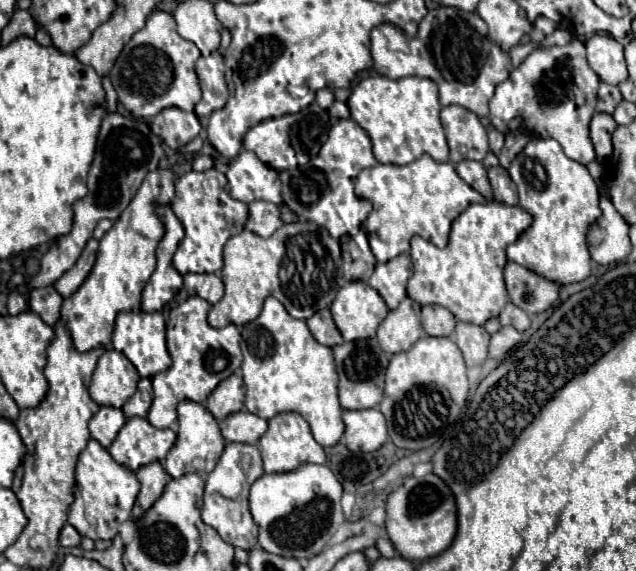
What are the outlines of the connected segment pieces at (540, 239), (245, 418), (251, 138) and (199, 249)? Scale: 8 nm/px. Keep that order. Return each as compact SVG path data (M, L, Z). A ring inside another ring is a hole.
M535 137L511 161L509 173L511 173L511 179L517 185L517 191L519 191L519 205L525 207L525 211L531 213L533 223L529 225L529 229L525 229L519 235L519 239L515 243L511 243L507 247L507 259L515 261L523 267L529 267L531 271L535 271L535 273L539 273L539 275L543 275L551 281L557 281L561 285L583 281L591 273L591 257L589 257L589 251L587 251L585 235L589 231L589 225L601 215L599 187L593 181L593 177L589 175L587 167L569 159L563 153L563 147L555 139Z
M237 411L237 413L231 413L225 419L225 423L221 421L219 427L227 441L257 443L261 435L267 431L267 421L249 411Z
M288 114L282 117L267 119L253 129L247 131L243 139L243 147L247 151L253 151L263 163L277 171L285 169L297 169L298 157L301 145L297 143L297 149L293 149L289 141L289 127L299 117L295 114Z
M189 171L175 183L173 213L183 223L185 239L173 257L173 265L181 275L185 273L219 273L223 267L223 245L233 233L241 233L247 221L247 205L233 199L227 189L227 179L221 171Z

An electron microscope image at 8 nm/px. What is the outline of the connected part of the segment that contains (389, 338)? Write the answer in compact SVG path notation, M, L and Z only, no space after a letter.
M409 297L401 301L397 309L389 311L377 329L377 339L381 343L381 349L389 355L407 351L421 335L423 327Z

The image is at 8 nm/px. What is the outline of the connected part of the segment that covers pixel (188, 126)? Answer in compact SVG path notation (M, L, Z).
M167 107L161 115L151 119L151 129L165 141L165 145L171 149L181 149L199 135L201 125L195 113L181 111L179 107Z

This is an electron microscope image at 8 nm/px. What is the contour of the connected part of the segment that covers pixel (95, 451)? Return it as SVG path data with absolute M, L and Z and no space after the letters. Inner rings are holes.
M89 439L87 447L79 453L75 469L73 501L67 511L67 523L73 525L79 535L89 539L113 539L123 521L129 519L135 497L139 491L139 481L131 469L117 463L109 451L95 439Z

